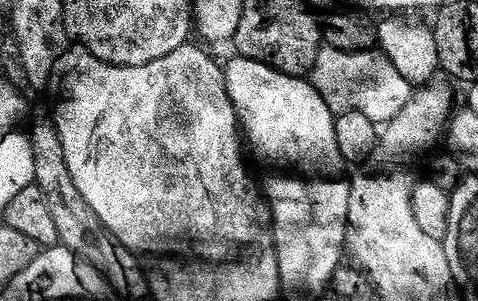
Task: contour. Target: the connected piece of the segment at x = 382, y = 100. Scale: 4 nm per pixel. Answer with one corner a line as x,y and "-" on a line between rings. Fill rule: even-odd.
321,46
319,53
316,55
315,74
320,74
320,79
332,91
344,95
345,104
351,105
355,110
366,113
378,125
387,124
392,118
400,112
408,96
412,94
413,84
407,83
406,80
390,65
390,61
385,57
383,51
379,49
369,49
367,51
343,51
337,47

